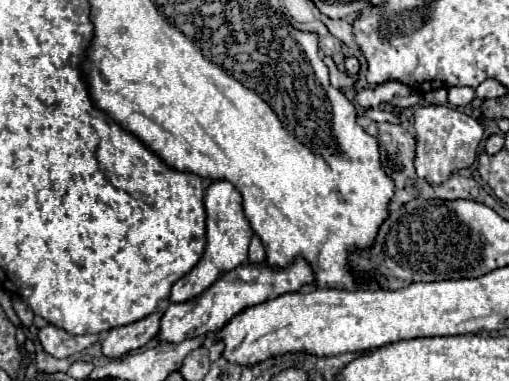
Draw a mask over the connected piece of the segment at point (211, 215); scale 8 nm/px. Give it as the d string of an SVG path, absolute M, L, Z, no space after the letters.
M212 180L204 194L204 208L206 208L206 250L204 250L204 256L186 276L182 276L172 286L172 294L170 294L172 302L186 302L186 300L196 298L208 286L212 286L222 274L248 262L248 244L252 238L252 228L244 216L240 192L228 180Z

